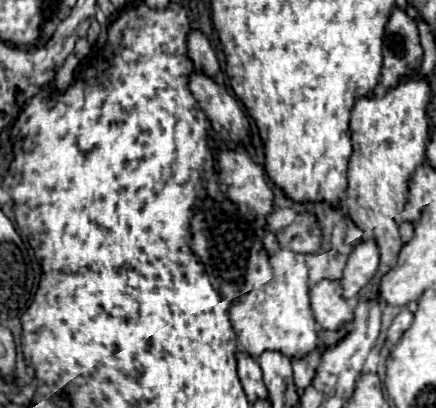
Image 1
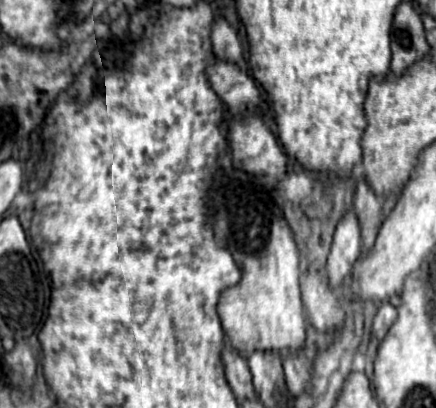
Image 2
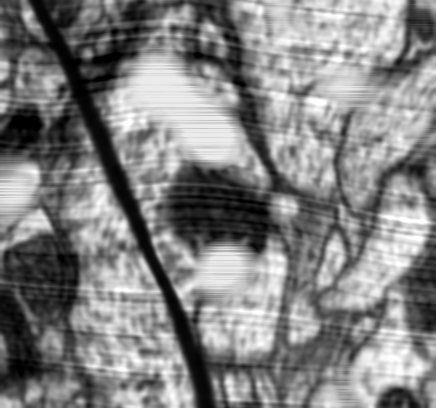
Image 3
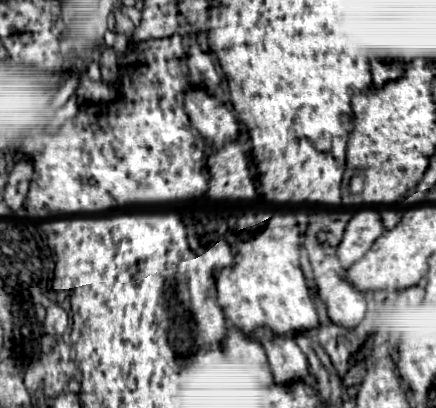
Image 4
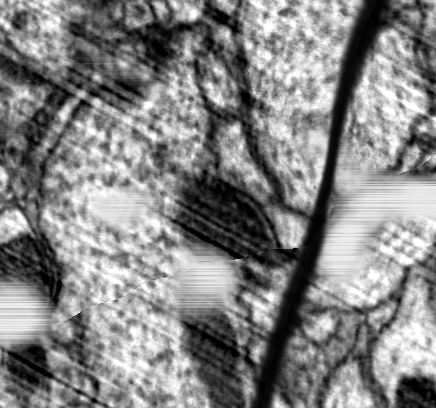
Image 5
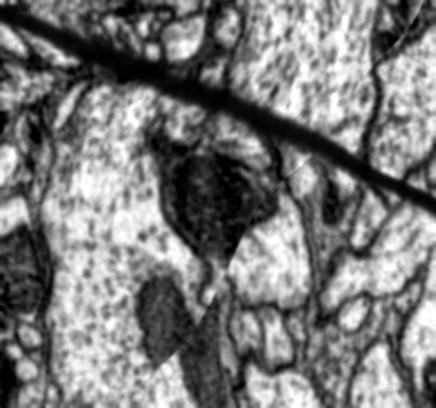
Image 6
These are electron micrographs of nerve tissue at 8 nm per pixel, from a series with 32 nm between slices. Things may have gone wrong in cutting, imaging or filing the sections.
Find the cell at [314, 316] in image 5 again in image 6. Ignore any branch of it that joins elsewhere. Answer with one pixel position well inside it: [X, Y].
[351, 316]

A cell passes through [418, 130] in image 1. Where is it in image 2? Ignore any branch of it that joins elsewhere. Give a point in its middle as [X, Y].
[408, 111]

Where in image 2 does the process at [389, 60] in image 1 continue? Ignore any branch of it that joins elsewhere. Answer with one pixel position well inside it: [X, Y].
[408, 46]

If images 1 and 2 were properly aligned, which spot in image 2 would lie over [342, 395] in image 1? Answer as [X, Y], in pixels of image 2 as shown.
[332, 398]

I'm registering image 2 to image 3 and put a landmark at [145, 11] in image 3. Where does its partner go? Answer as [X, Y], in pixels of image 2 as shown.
[162, 10]

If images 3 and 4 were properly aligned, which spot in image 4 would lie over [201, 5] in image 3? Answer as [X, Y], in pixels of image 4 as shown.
[189, 37]

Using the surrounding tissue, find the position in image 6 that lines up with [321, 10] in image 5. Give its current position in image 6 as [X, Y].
[308, 31]

